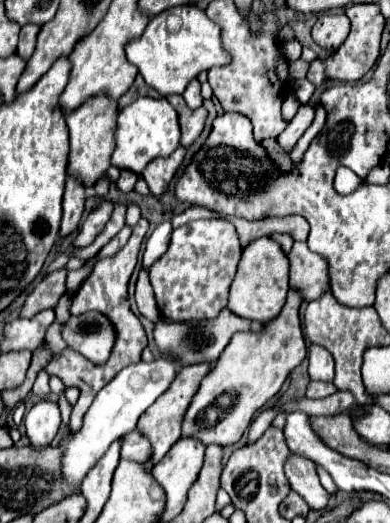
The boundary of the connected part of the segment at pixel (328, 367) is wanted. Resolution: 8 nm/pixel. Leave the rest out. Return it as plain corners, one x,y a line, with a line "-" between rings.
310,345
310,379
314,381
332,381
334,379
334,357
328,351
322,351
320,345

